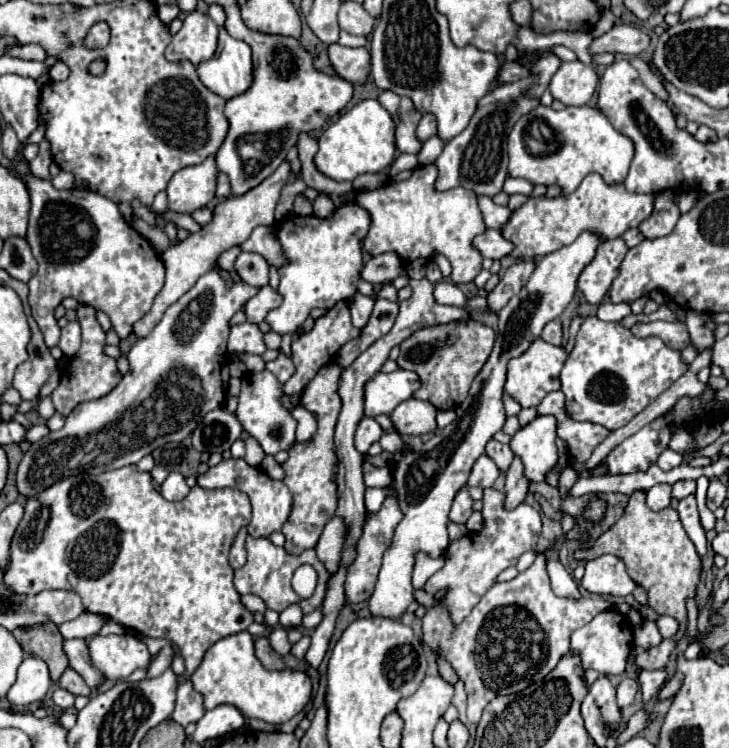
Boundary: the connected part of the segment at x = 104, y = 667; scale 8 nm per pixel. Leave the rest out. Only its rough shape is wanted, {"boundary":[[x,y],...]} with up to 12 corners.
{"boundary":[[128,634],[94,636],[94,668],[124,680],[152,660],[146,644]]}

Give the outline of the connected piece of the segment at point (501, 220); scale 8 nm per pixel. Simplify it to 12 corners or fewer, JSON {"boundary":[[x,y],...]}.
{"boundary":[[478,196],[486,226],[500,230],[512,214],[506,206]]}

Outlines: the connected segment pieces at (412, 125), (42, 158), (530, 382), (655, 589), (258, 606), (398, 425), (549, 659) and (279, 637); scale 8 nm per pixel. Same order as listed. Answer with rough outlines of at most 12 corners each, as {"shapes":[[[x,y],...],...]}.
{"shapes":[[[386,90],[378,102],[396,120],[396,148],[418,154],[422,114],[406,96]],[[40,144],[38,156],[30,162],[36,178],[50,178],[50,144]],[[544,340],[508,362],[506,394],[522,408],[560,390],[562,346]],[[634,492],[622,518],[578,560],[614,554],[680,622],[676,638],[636,654],[638,670],[670,660],[686,630],[700,556],[674,508]],[[242,596],[240,602],[250,612],[264,612],[264,604],[258,596]],[[410,398],[390,412],[398,434],[436,430],[432,404]],[[544,554],[460,624],[444,602],[422,642],[466,686],[468,722],[570,650],[610,608],[556,596]],[[274,628],[268,638],[280,654],[290,652],[286,630]]]}

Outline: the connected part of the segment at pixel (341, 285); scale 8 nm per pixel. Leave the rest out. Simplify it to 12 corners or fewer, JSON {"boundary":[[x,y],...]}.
{"boundary":[[292,216],[276,230],[284,302],[266,316],[294,334],[314,308],[356,292],[370,216]]}

